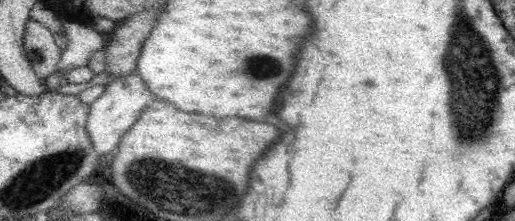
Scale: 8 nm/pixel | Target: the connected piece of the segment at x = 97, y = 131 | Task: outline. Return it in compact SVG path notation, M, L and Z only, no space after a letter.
M138 72L120 77L106 86L106 91L90 104L86 120L88 138L93 143L99 158L107 160L112 155L119 146L119 139L135 124L144 108L151 105L155 99L157 98L146 87L144 80L139 78Z

